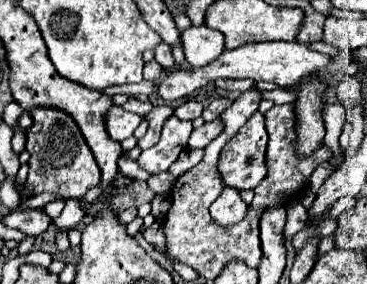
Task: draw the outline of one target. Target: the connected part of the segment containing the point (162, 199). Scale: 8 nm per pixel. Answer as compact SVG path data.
M156 195L151 205L151 214L157 219L163 219L171 205L171 198L164 195Z

